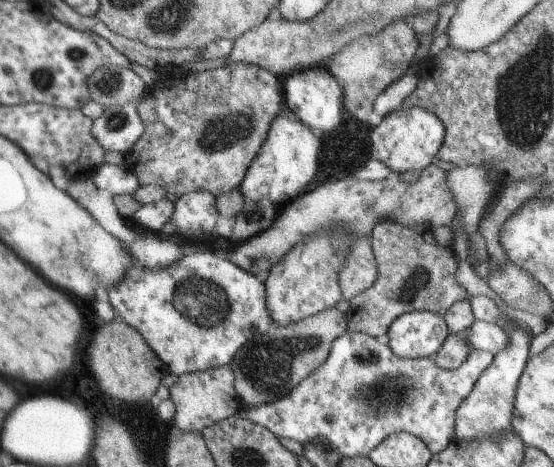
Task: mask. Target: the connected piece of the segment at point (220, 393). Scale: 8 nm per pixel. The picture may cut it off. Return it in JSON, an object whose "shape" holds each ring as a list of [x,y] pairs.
{"shape":[[[231,366],[220,367],[220,369],[206,369],[180,376],[180,381],[170,389],[171,401],[176,405],[177,413],[171,426],[180,427],[188,433],[202,432],[206,427],[214,427],[218,423],[233,417],[241,409],[241,398],[236,391],[236,375]]]}

